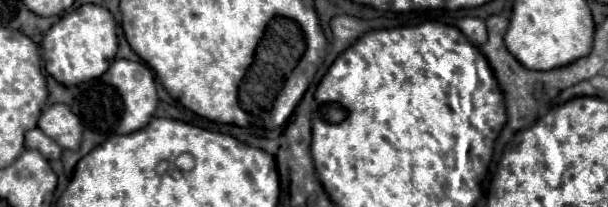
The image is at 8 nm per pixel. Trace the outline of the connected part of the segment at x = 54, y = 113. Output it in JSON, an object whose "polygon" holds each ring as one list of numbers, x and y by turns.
{"polygon":[[67,105,47,107,39,117,39,129,63,149,79,149,81,145,81,123]]}

